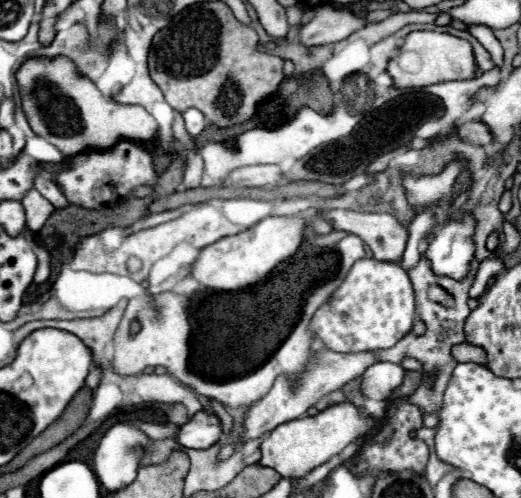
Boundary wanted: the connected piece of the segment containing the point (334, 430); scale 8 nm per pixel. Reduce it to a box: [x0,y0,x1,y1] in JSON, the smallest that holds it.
[260,402,374,478]

